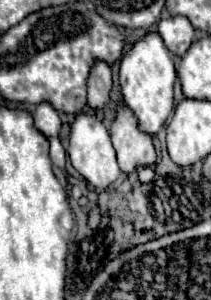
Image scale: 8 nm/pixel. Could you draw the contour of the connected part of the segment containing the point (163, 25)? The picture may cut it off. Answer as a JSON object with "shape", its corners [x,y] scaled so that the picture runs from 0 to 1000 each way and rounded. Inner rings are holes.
{"shape":[[[872,53],[758,67],[749,107],[758,107],[787,160],[834,187],[872,187],[919,133],[919,93],[910,93],[900,67]]]}

